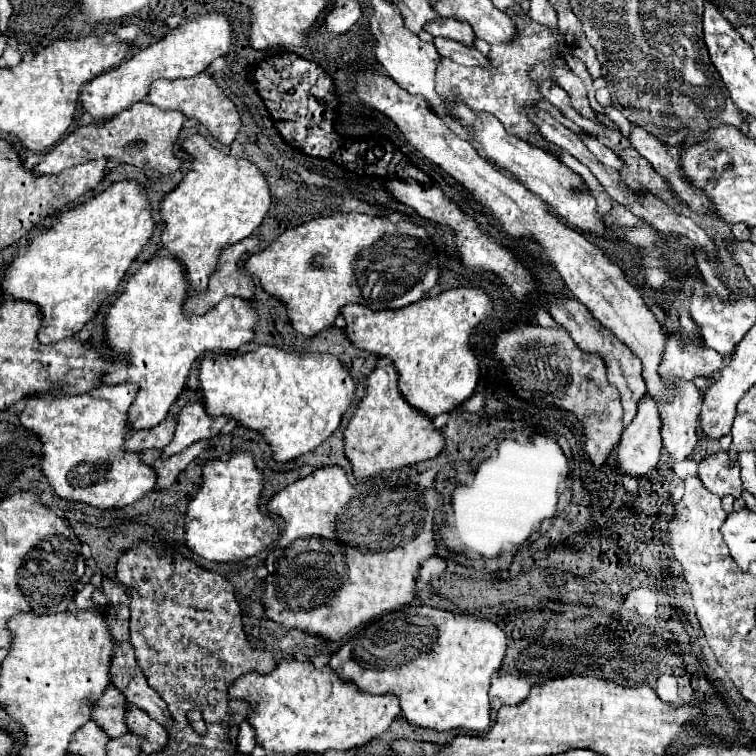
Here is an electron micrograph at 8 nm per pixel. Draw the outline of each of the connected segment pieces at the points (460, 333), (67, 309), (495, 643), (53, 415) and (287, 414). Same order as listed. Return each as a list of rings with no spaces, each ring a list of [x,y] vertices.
[[[453,288],[439,296],[419,300],[411,306],[399,308],[399,310],[371,310],[361,304],[349,304],[343,308],[343,316],[347,320],[345,332],[351,336],[351,342],[355,346],[361,346],[363,350],[377,352],[381,358],[391,356],[395,368],[399,370],[399,390],[403,390],[403,396],[411,406],[421,410],[427,416],[439,416],[443,412],[451,412],[457,406],[461,406],[467,398],[473,396],[477,384],[479,384],[479,358],[471,346],[471,334],[477,324],[487,320],[493,312],[493,300],[483,288]]]
[[[137,180],[115,182],[89,202],[77,206],[71,212],[63,212],[53,228],[49,228],[41,236],[35,236],[33,242],[27,246],[25,254],[17,256],[11,262],[7,276],[3,280],[3,290],[17,300],[35,302],[41,308],[43,324],[39,328],[39,342],[51,344],[77,334],[87,322],[95,318],[103,300],[115,296],[121,278],[127,274],[129,266],[133,264],[137,254],[145,248],[145,244],[149,244],[157,228],[149,204],[151,204],[149,194]]]
[[[407,606],[401,608],[399,614],[385,614],[379,620],[367,624],[365,628],[357,630],[329,660],[331,668],[335,668],[345,680],[353,680],[361,690],[371,692],[371,694],[397,694],[401,700],[401,714],[405,720],[409,720],[415,726],[423,726],[423,728],[433,728],[433,730],[471,730],[471,732],[483,732],[489,730],[493,724],[493,716],[491,716],[491,700],[489,700],[489,686],[493,676],[499,672],[503,658],[507,652],[507,634],[491,620],[485,618],[477,618],[471,614],[461,614],[461,612],[451,612],[451,610],[441,610],[441,608],[433,608],[433,606]]]
[[[131,382],[117,386],[99,386],[87,394],[71,396],[63,394],[63,390],[47,392],[41,396],[31,396],[23,414],[21,424],[33,432],[37,432],[43,440],[43,474],[49,478],[53,490],[67,500],[81,500],[97,508],[123,508],[127,504],[137,502],[147,492],[151,492],[157,484],[157,472],[143,464],[143,452],[125,452],[125,436],[131,430],[127,412],[137,396],[137,386]]]
[[[259,346],[247,354],[207,354],[201,362],[199,392],[211,416],[227,414],[259,430],[273,446],[277,462],[293,460],[327,440],[355,400],[355,378],[335,354],[287,352]]]

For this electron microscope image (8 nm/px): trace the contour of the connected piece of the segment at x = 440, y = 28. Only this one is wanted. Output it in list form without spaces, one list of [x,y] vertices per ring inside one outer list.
[[[437,18],[437,20],[429,22],[425,26],[425,30],[433,36],[451,38],[451,40],[463,42],[467,46],[473,46],[473,40],[475,40],[475,34],[473,34],[471,26],[467,26],[467,22],[459,22],[459,20],[451,20],[451,18]]]

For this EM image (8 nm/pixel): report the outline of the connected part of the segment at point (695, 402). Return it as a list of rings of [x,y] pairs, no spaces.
[[[679,382],[679,394],[663,404],[663,446],[669,464],[689,458],[697,446],[697,416],[703,394],[693,382]]]

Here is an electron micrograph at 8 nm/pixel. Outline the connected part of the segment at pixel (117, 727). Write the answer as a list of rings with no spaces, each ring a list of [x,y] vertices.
[[[109,686],[107,694],[99,700],[99,710],[95,710],[95,722],[111,734],[111,738],[119,738],[127,734],[127,698],[115,686]]]

